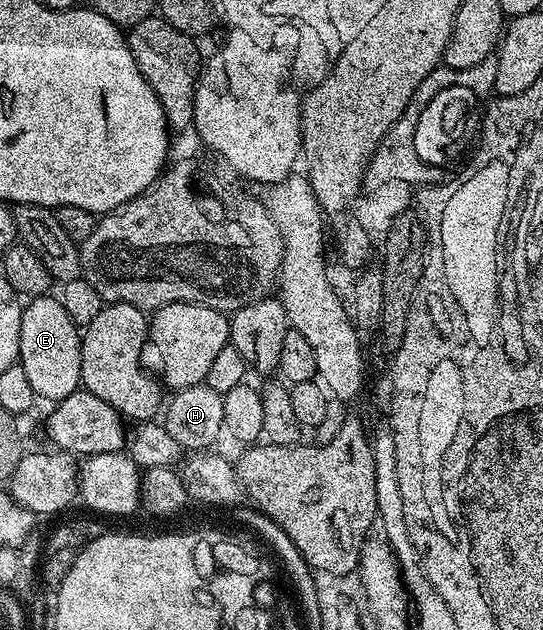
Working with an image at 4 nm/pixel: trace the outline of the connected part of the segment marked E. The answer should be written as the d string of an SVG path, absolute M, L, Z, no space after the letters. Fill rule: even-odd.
M58 297L32 298L23 306L17 362L25 368L33 383L33 392L40 399L48 398L51 404L62 402L80 389L81 330L69 320L69 312L61 308Z

